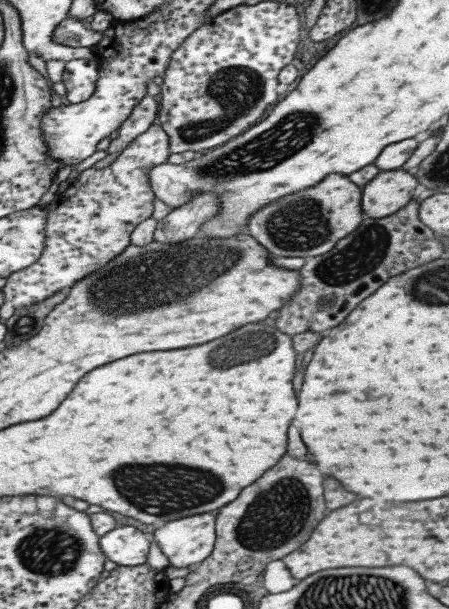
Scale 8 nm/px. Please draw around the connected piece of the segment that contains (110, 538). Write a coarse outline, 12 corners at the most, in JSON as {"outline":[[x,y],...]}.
{"outline":[[133,526],[98,538],[106,560],[119,566],[145,562],[149,536]]}

